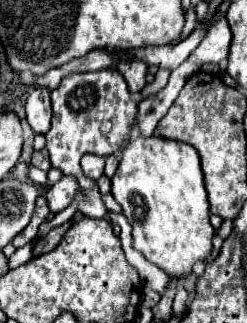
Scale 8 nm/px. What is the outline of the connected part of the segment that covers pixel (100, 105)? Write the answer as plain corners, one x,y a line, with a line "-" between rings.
100,69
94,73
74,73
62,79
60,87
52,91
52,129
46,133
46,149
50,153
50,163
54,169
60,169
64,175
74,175
78,179
78,195
74,203
54,215
52,221
40,227
40,237
44,237
52,227
62,225
74,217
74,213
82,213
90,219
102,219
106,215
106,207
100,199
100,191
92,179
86,179
80,169
80,157
86,153
114,153
120,151
130,139
130,125
138,113
136,101
130,99
130,91
126,81
116,69

